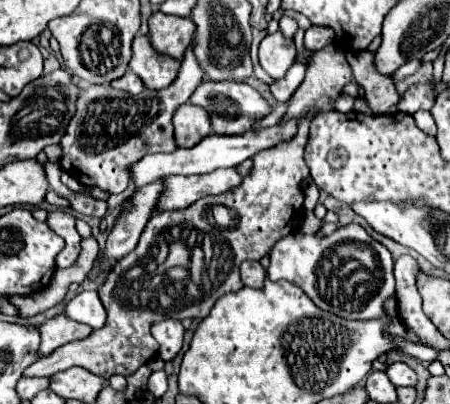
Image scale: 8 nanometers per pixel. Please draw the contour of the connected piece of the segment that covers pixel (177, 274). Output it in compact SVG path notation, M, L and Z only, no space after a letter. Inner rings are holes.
M327 45L321 51L315 51L307 63L305 81L301 83L297 93L289 99L289 101L307 101L307 109L313 109L313 113L309 113L305 119L301 119L301 129L297 131L297 137L285 145L275 145L273 149L265 149L265 153L257 153L257 157L253 157L251 175L245 177L237 189L217 195L217 197L203 197L187 209L163 211L163 213L153 215L153 219L149 219L145 231L141 233L137 247L115 263L115 267L111 269L107 279L97 289L99 299L101 299L103 307L107 309L105 327L93 331L87 339L71 341L69 345L55 349L51 355L39 357L33 365L29 365L25 369L23 375L25 377L51 377L69 367L83 367L83 369L87 369L99 377L105 377L105 379L109 379L115 373L127 377L127 375L135 373L135 369L139 369L147 361L151 361L153 355L157 355L159 345L151 337L150 328L153 323L163 321L163 319L177 319L177 321L203 319L209 315L209 311L213 309L213 305L219 297L223 297L229 291L239 291L243 287L241 277L239 277L239 265L245 259L265 257L277 239L287 237L289 233L301 229L303 189L299 185L303 179L309 177L309 167L303 161L303 149L305 149L305 141L309 137L309 121L317 113L329 109L329 101L333 101L333 97L337 97L351 79L353 79L353 73L345 59L343 49L337 49L337 45ZM213 205L223 205L231 211L231 225L227 229L221 229L219 225L215 225L213 215L211 215Z

